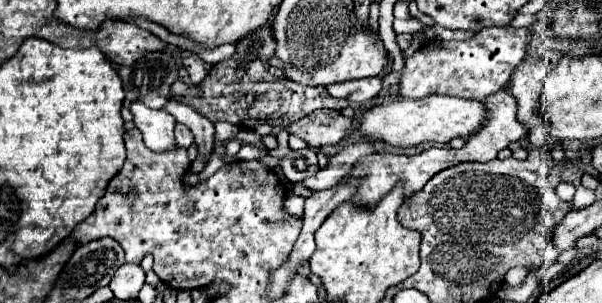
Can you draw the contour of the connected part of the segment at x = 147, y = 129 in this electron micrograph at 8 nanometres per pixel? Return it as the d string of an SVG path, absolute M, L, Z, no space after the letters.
M132 103L130 111L134 115L134 125L142 133L142 139L152 151L174 151L178 145L174 141L176 119L164 109L150 109L142 103Z

